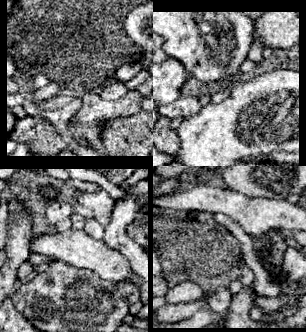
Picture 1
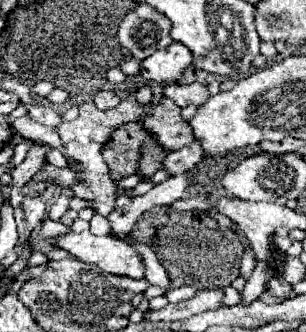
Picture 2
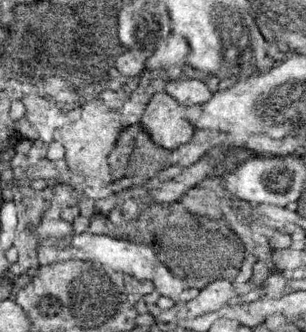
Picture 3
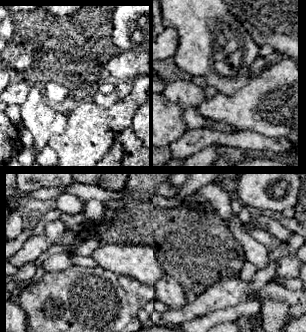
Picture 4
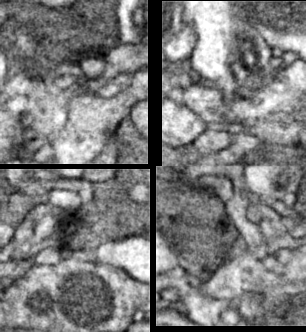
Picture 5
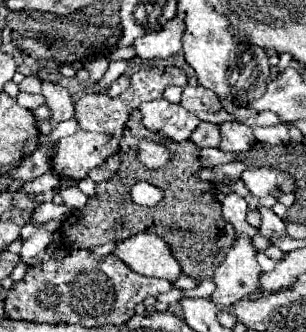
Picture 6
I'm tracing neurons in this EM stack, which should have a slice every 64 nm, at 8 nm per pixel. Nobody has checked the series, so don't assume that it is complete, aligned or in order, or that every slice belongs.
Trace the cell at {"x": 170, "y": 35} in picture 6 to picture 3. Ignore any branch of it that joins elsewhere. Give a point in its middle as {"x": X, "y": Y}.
{"x": 170, "y": 52}

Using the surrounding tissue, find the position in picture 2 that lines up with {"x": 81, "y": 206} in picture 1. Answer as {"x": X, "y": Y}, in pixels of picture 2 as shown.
{"x": 87, "y": 203}

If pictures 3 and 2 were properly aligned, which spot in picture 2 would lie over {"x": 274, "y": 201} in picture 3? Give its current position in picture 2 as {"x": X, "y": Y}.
{"x": 272, "y": 200}

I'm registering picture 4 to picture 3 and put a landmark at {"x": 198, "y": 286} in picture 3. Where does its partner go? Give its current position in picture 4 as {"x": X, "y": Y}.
{"x": 194, "y": 292}

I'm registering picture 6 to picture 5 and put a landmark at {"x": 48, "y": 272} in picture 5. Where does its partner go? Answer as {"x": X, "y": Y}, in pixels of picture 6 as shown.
{"x": 55, "y": 269}

